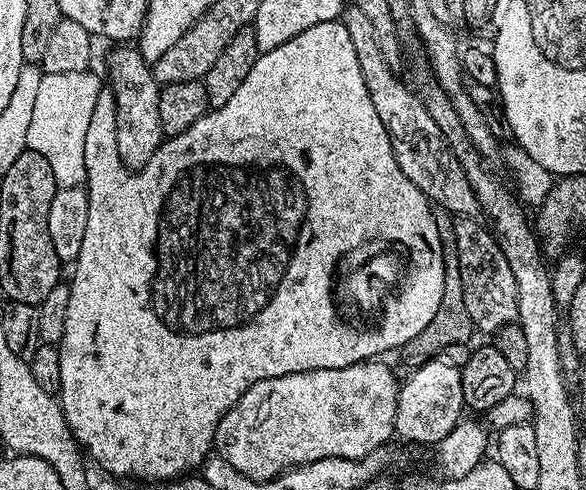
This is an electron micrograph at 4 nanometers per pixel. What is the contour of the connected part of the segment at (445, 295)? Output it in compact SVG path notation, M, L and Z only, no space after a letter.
M436 206L433 210L433 221L437 221L437 237L441 237L441 249L443 250L443 260L445 261L445 290L441 293L441 306L437 308L437 314L433 316L433 321L413 337L413 341L405 341L401 349L403 363L407 369L420 367L430 359L438 359L450 347L459 347L462 343L467 343L471 339L471 333L476 330L473 321L470 320L468 307L464 302L464 290L461 289L460 266L457 261L456 234L454 223L456 216L446 211L445 208Z

